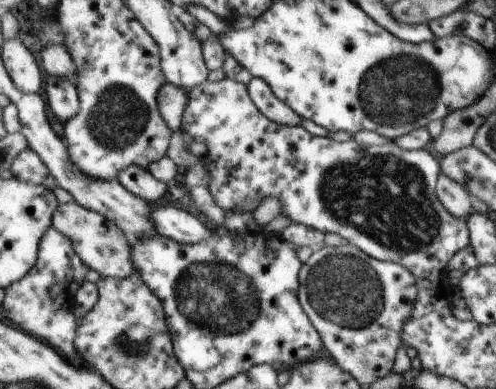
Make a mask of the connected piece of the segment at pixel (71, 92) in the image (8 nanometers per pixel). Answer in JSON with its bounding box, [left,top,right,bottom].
[45,76,81,123]

